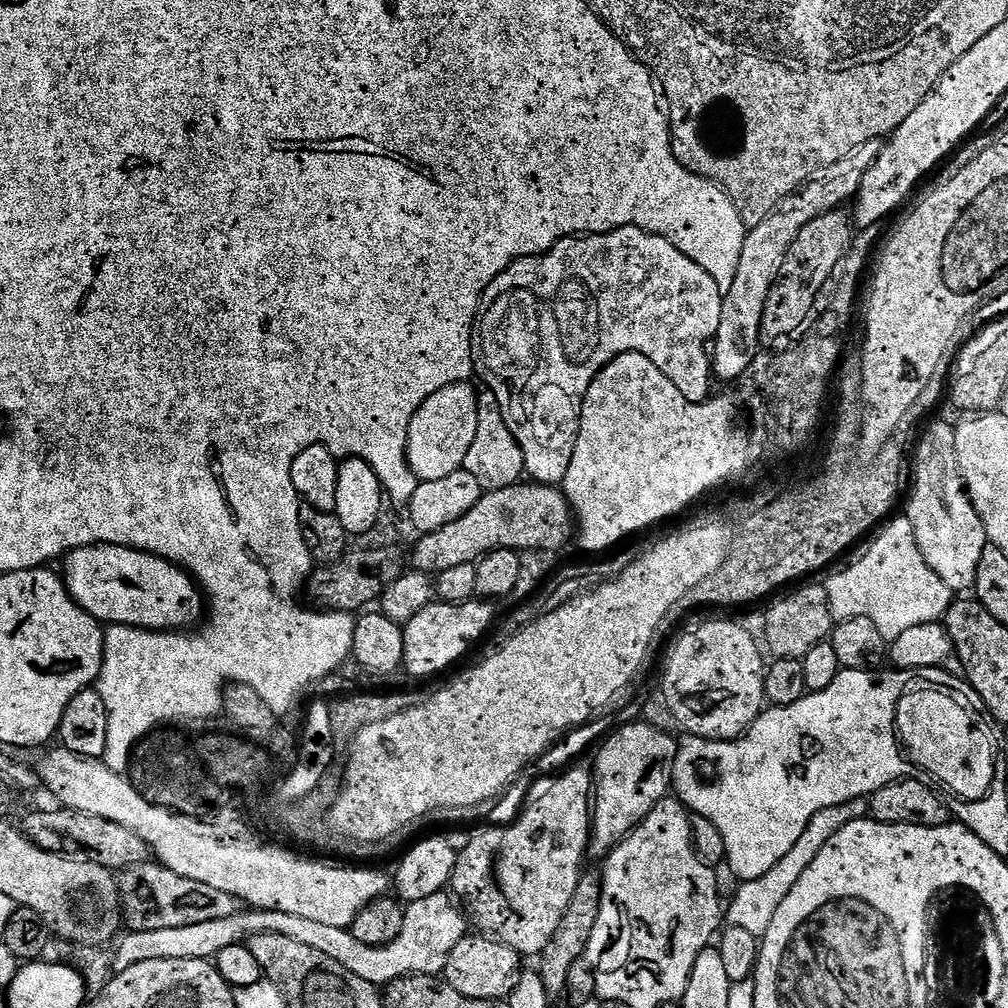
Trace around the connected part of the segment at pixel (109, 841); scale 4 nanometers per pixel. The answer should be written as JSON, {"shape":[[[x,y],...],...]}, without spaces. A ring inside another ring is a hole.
{"shape":[[[56,806],[53,812],[32,812],[22,823],[22,831],[29,840],[33,840],[42,850],[47,852],[63,852],[83,854],[94,860],[103,868],[123,870],[130,866],[149,863],[150,849],[134,830],[126,830],[126,826],[118,826],[118,822],[110,822],[106,818],[91,816],[85,812],[73,812],[71,808]]]}

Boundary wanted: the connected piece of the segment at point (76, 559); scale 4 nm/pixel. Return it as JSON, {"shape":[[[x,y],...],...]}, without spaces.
{"shape":[[[82,544],[68,553],[63,564],[62,579],[74,602],[82,606],[86,614],[100,621],[101,625],[121,624],[131,628],[145,628],[147,632],[188,630],[199,625],[205,615],[206,600],[196,581],[184,569],[163,560],[161,556],[113,544]]]}

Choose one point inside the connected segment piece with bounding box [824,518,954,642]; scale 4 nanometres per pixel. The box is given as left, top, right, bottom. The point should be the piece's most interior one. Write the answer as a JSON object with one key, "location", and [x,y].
{"location":[888,581]}

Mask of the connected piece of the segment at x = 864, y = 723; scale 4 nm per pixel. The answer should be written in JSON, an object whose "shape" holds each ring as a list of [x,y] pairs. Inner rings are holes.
{"shape":[[[943,667],[884,671],[863,672],[853,668],[841,670],[838,678],[834,678],[834,682],[830,682],[830,686],[826,686],[826,690],[808,692],[801,700],[785,708],[772,706],[761,712],[751,728],[737,739],[707,740],[701,736],[688,734],[683,737],[685,740],[681,739],[677,743],[676,757],[672,763],[671,791],[674,793],[675,799],[679,800],[689,813],[696,815],[697,812],[702,819],[709,820],[716,827],[716,832],[720,835],[721,842],[724,843],[724,856],[728,859],[728,868],[737,876],[737,881],[762,878],[762,874],[766,874],[766,870],[778,866],[778,862],[782,862],[782,858],[786,858],[786,854],[790,854],[790,850],[794,850],[794,842],[798,842],[798,838],[802,838],[802,830],[806,830],[806,826],[814,814],[818,814],[830,806],[871,797],[873,792],[882,790],[882,786],[895,784],[905,779],[911,773],[908,771],[911,770],[912,764],[916,768],[921,768],[921,773],[925,775],[936,772],[940,778],[944,778],[950,786],[954,786],[958,792],[962,792],[968,798],[974,798],[974,796],[988,798],[984,790],[990,784],[990,776],[998,776],[998,762],[990,762],[990,760],[998,760],[998,758],[990,758],[990,746],[996,745],[998,740],[995,735],[992,735],[993,721],[986,715],[979,696],[972,691],[972,685],[968,683],[967,679],[952,677],[944,671]],[[907,728],[908,745],[905,746],[904,752],[908,755],[909,761],[900,753],[900,744],[896,741],[896,735],[906,731]]]}

